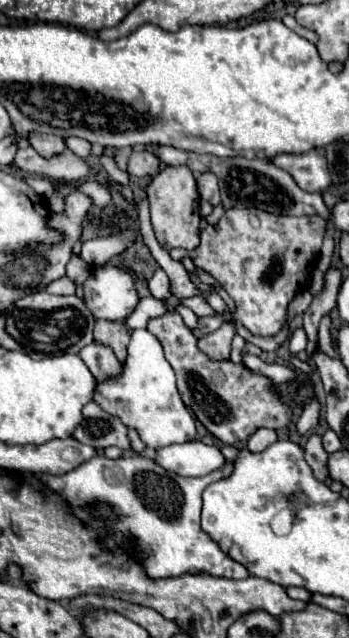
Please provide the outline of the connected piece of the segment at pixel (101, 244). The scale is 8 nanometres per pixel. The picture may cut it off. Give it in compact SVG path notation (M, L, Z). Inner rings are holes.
M131 229L123 231L121 237L97 237L91 241L83 241L81 259L90 266L102 266L109 262L111 257L119 255L125 247L129 247L133 241L135 235Z

